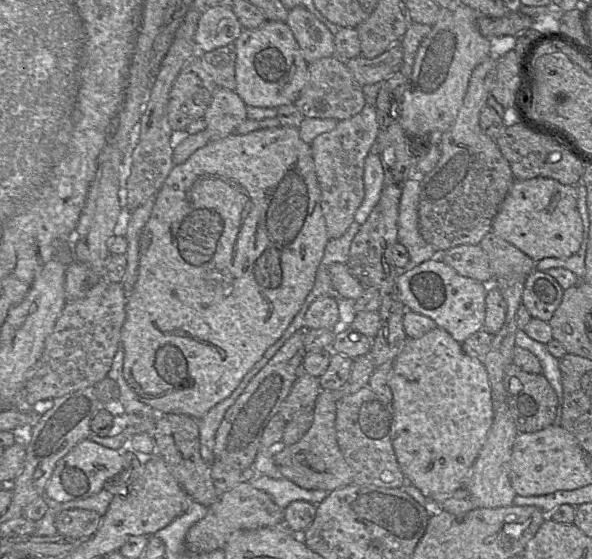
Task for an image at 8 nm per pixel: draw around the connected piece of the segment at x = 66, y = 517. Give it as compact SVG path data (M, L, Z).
M69 509L57 514L55 526L58 534L77 540L87 540L98 530L102 516L88 509Z

